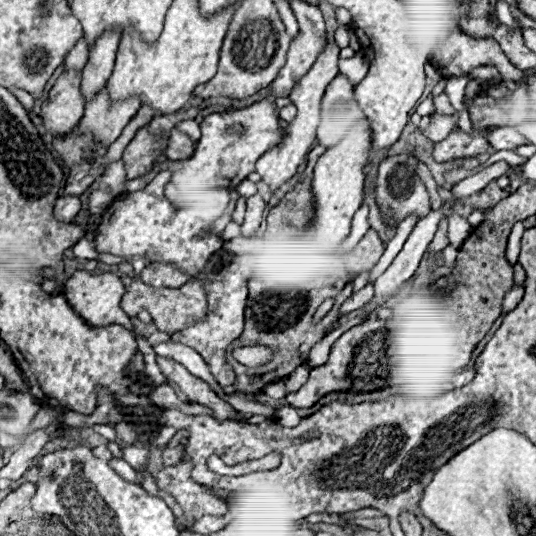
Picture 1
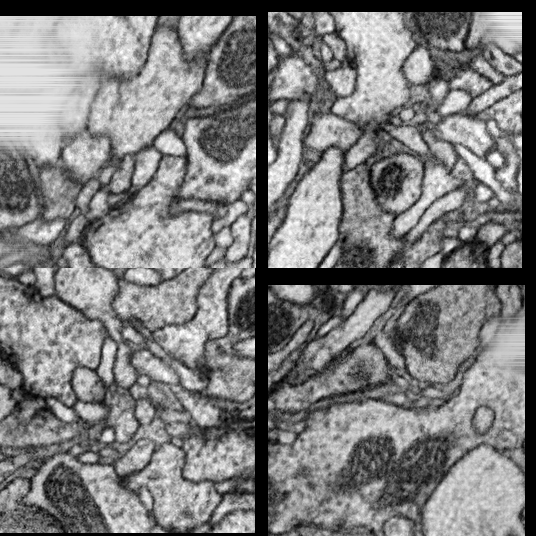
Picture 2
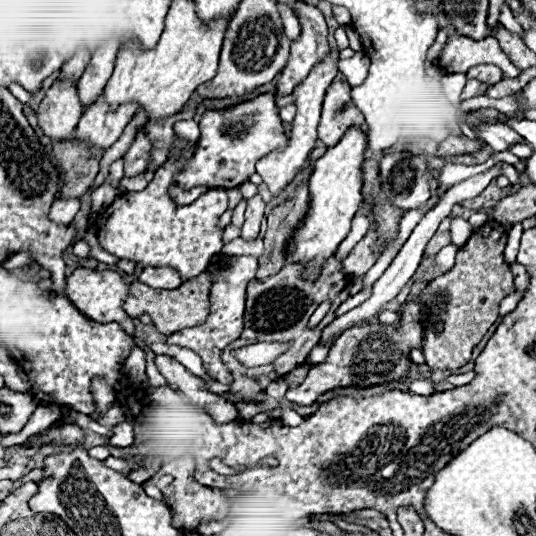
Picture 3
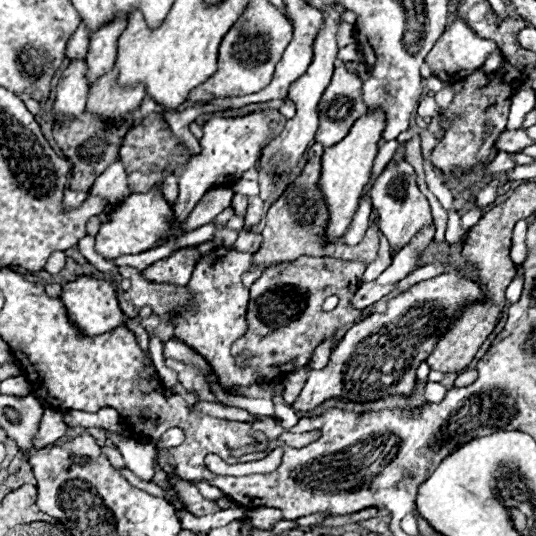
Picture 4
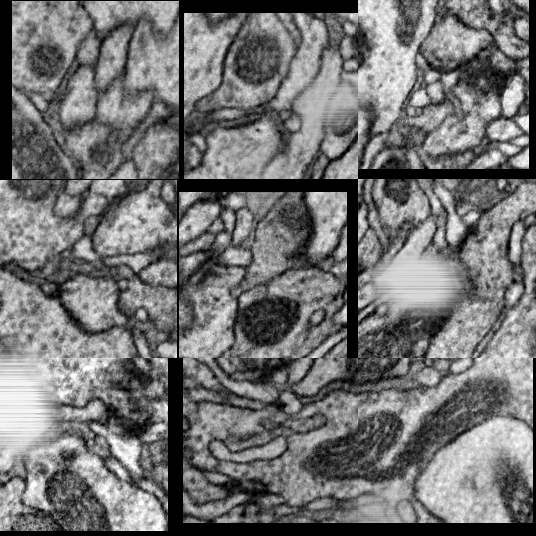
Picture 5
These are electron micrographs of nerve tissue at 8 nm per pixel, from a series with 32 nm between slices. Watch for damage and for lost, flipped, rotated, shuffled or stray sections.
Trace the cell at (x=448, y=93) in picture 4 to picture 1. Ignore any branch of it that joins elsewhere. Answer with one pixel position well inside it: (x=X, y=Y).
(x=442, y=103)

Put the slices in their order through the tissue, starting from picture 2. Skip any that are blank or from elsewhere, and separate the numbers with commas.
2, 3, 1, 5, 4

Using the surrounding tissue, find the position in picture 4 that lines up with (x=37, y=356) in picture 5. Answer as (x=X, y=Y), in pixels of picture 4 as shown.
(x=40, y=355)

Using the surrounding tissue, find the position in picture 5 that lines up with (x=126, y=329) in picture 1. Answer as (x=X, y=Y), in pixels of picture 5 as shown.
(x=123, y=330)

